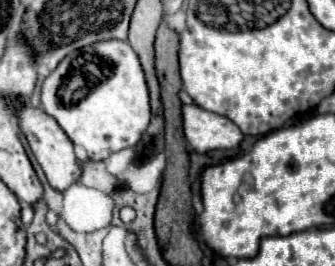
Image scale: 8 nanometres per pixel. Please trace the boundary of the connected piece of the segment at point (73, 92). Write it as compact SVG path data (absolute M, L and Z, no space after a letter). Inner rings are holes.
M122 40L94 42L82 50L68 54L42 84L42 108L46 114L56 118L58 126L74 144L80 144L88 152L90 160L106 160L110 154L120 152L126 146L134 146L146 132L152 116L146 76L140 58L132 50L132 46Z

